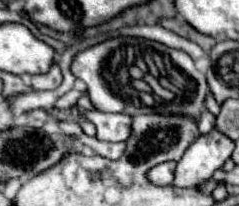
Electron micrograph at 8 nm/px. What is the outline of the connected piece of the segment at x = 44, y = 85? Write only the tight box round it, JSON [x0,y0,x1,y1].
[32,63,60,89]

